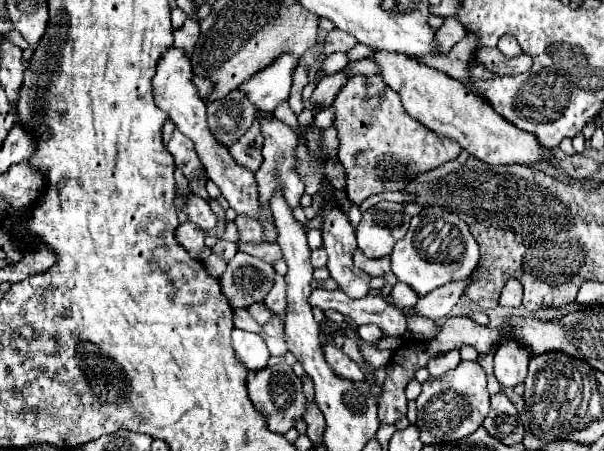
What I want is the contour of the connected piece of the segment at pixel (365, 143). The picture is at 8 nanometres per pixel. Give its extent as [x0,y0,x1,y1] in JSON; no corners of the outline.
[333,75,461,205]

